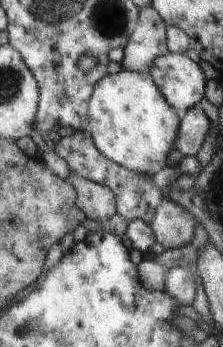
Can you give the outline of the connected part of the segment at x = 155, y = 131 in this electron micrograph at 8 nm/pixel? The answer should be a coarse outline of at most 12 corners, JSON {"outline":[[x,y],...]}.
{"outline":[[122,69],[90,100],[96,148],[154,175],[181,113],[149,73]]}

